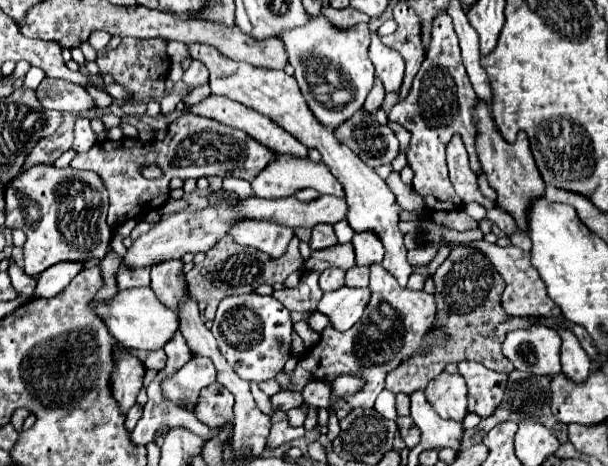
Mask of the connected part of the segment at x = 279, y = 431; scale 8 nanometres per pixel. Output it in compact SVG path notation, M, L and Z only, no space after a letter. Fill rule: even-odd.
M274 411L272 417L270 417L270 423L272 423L272 429L270 429L270 437L266 441L268 443L266 447L272 447L272 449L280 447L280 445L284 445L284 443L288 443L288 441L292 441L292 439L306 433L304 427L296 427L296 429L290 427L288 417L286 417L284 411Z

